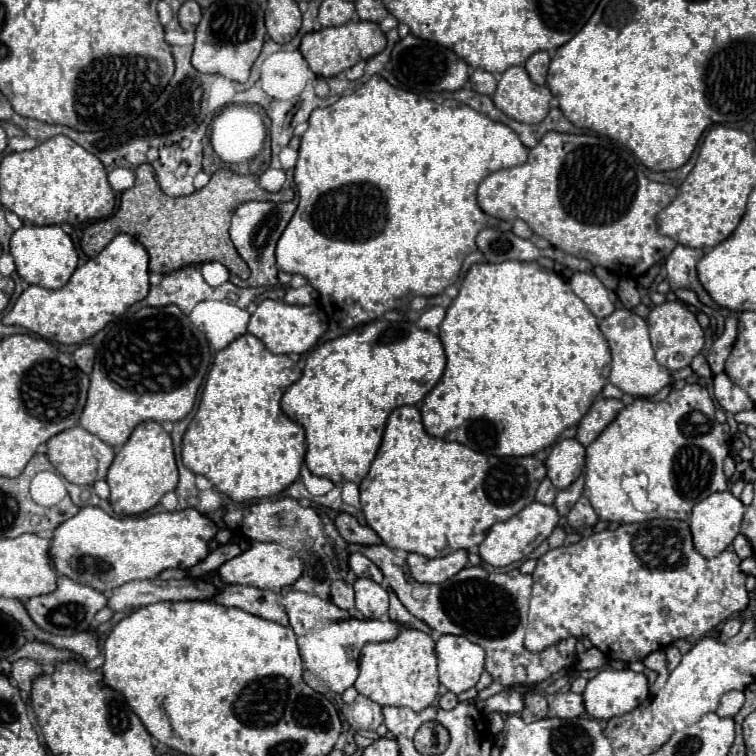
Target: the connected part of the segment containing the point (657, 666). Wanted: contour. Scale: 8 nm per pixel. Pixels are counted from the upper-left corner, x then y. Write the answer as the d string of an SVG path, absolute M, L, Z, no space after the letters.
M654 651L644 659L644 665L656 673L660 673L662 669L666 669L666 653L664 651Z

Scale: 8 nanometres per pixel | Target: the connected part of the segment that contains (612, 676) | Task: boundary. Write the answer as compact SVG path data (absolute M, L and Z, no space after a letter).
M602 669L582 693L586 711L596 719L612 719L636 709L648 697L648 679L630 669Z

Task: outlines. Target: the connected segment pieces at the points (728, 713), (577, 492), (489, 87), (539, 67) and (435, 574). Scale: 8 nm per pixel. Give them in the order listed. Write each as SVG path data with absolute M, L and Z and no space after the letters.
M728 691L720 699L720 705L716 709L716 715L718 717L734 717L740 711L742 703L744 703L744 693L742 691Z
M580 475L570 487L558 491L556 501L554 501L554 507L558 509L558 513L560 513L562 517L564 517L564 515L572 509L572 505L582 497L582 489L584 489L584 475Z
M474 69L472 75L470 75L470 87L476 91L476 93L482 93L482 95L492 95L496 91L496 75L488 73L488 71L482 71L482 69Z
M538 51L534 53L528 61L526 61L526 71L530 75L530 79L536 83L536 85L546 85L546 73L548 73L548 61L550 61L550 55L546 51Z
M460 549L446 557L436 557L436 559L426 559L418 553L410 553L406 563L410 567L410 575L418 583L444 583L466 567L468 551Z

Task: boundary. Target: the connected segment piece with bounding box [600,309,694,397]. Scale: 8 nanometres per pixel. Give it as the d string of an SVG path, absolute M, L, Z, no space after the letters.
M616 309L610 317L600 321L600 331L604 333L610 351L612 351L612 371L610 371L610 383L620 387L624 393L634 395L634 397L650 397L658 393L662 387L668 383L674 383L678 379L688 379L694 373L688 366L680 371L670 371L664 369L656 359L654 359L654 349L650 345L648 325L642 317L636 313L630 313L630 309Z

